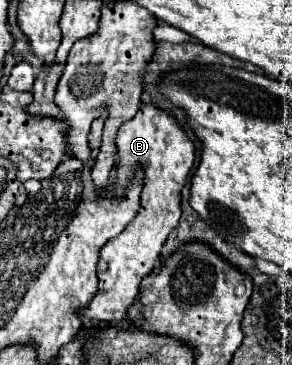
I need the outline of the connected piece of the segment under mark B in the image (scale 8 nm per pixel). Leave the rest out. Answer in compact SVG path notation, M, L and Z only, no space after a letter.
M142 105L134 119L126 121L122 129L118 129L116 147L118 161L112 169L114 197L122 197L134 173L142 171L142 203L128 227L100 249L98 293L86 307L78 309L82 321L98 321L108 325L122 323L126 311L140 297L142 279L160 265L162 247L170 231L176 229L180 223L180 191L194 163L194 143L188 139L188 135L170 113L164 113L154 105Z

